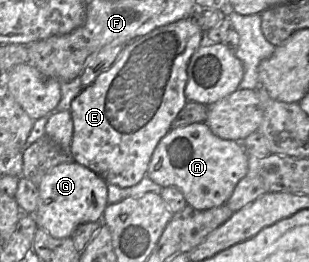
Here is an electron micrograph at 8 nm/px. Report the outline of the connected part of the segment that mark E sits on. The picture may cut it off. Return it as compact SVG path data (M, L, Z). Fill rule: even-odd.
M194 16L159 27L128 42L116 61L72 100L73 120L71 154L74 161L101 176L107 183L121 188L138 184L147 175L152 154L160 140L184 108L187 67L192 55L201 46L204 31Z

